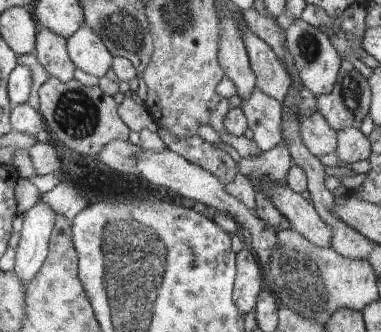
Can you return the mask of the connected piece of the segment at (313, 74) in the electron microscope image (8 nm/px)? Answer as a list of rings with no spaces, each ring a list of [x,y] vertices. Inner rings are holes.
[[[298,18],[294,19],[290,26],[285,29],[285,39],[298,75],[300,75],[300,81],[304,84],[303,87],[312,91],[315,96],[330,93],[336,79],[338,79],[338,72],[343,59],[326,33]]]

